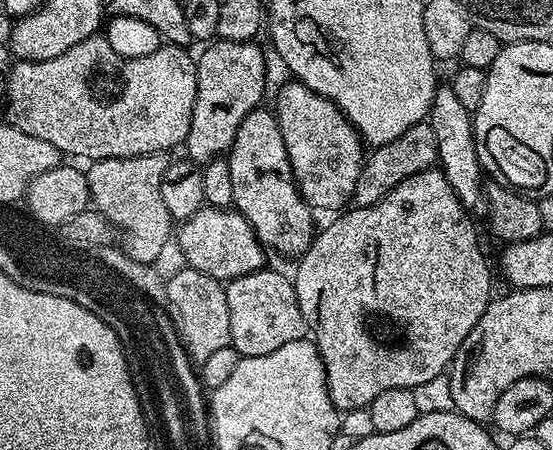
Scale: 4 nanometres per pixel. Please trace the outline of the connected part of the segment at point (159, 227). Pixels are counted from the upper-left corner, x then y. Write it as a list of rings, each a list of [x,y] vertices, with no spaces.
[[[150,153],[136,157],[118,157],[117,159],[101,159],[90,162],[86,166],[87,186],[91,189],[90,204],[93,209],[106,217],[119,231],[131,236],[129,254],[137,263],[152,264],[161,252],[161,247],[172,240],[173,222],[169,210],[161,199],[161,183],[165,179],[165,171],[169,164],[167,153]]]

